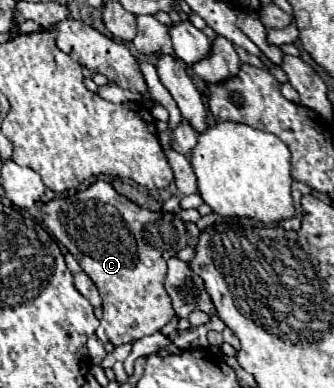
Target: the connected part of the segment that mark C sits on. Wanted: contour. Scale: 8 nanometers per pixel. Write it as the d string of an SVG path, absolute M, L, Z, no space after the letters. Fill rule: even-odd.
M96 181L86 191L76 193L74 199L62 197L62 199L52 199L44 203L42 221L48 227L50 235L74 255L74 259L80 263L84 273L98 287L104 315L100 319L96 335L104 343L110 341L114 345L122 345L122 343L138 341L146 335L160 331L174 317L170 297L166 295L166 289L164 289L166 261L188 245L186 225L176 213L166 213L166 211L156 213L144 207L138 207L124 195L116 193L116 189L110 183Z

